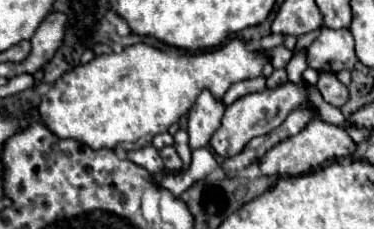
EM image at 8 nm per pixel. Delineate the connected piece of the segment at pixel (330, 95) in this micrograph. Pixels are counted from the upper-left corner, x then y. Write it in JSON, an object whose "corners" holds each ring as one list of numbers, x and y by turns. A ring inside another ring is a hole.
{"corners":[[319,72,317,88,319,88,321,96,325,98,325,102,329,102,337,108,341,108,349,98,349,90,337,80,335,74,329,74,329,72]]}

